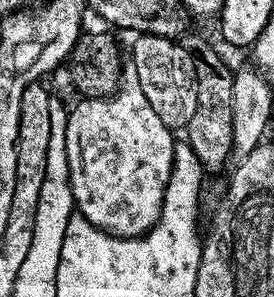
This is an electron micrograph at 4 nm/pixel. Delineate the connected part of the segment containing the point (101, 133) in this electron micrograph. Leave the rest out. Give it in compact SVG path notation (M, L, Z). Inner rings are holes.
M139 88L124 89L107 98L84 98L69 109L66 160L78 213L115 238L139 238L160 219L176 142Z

